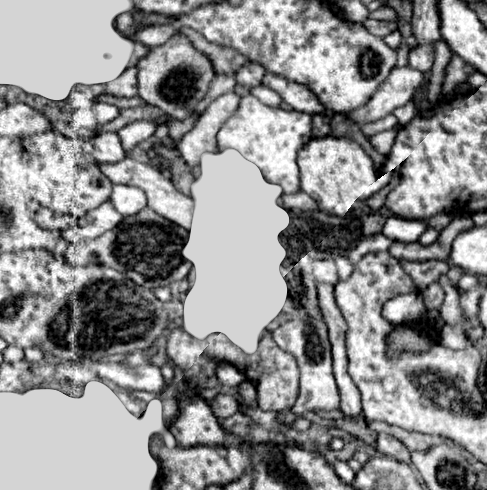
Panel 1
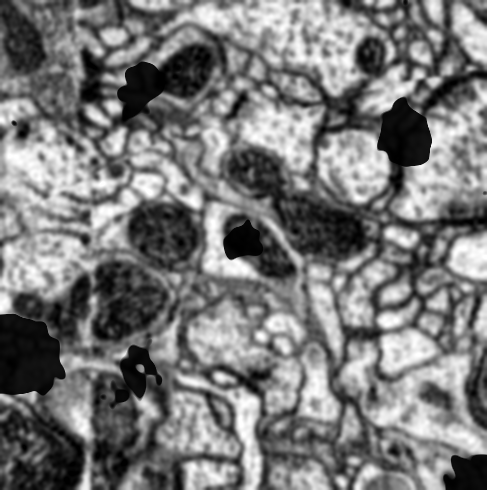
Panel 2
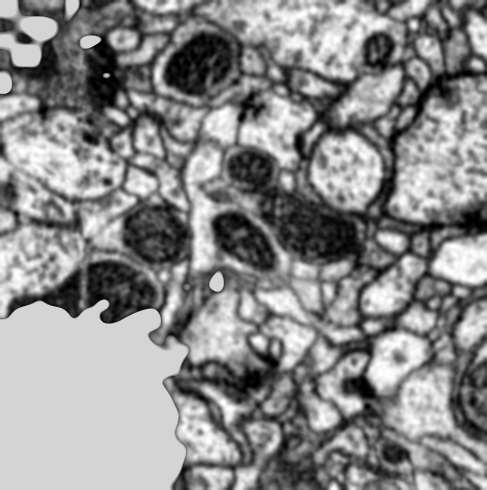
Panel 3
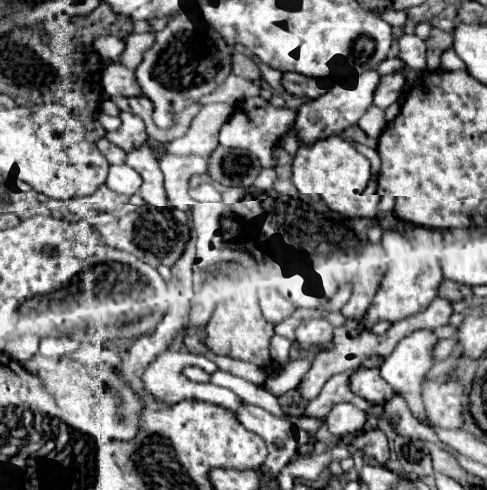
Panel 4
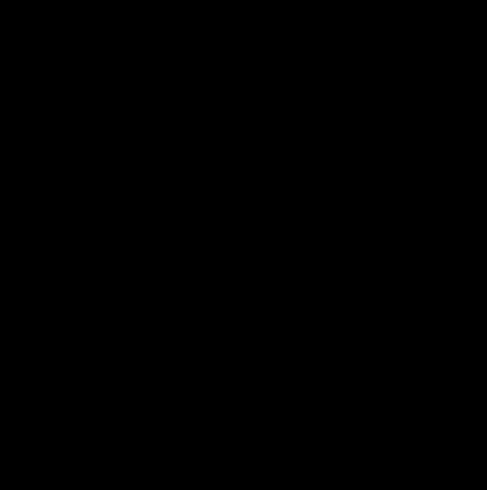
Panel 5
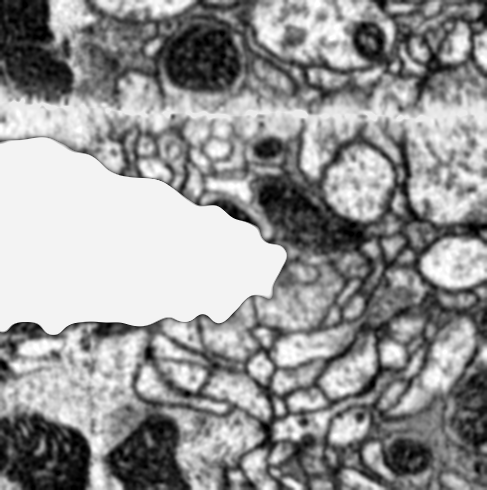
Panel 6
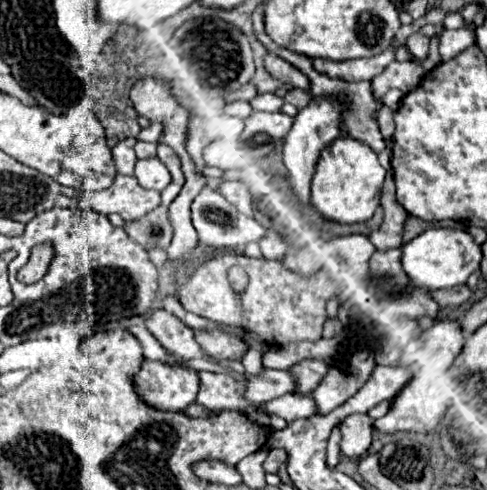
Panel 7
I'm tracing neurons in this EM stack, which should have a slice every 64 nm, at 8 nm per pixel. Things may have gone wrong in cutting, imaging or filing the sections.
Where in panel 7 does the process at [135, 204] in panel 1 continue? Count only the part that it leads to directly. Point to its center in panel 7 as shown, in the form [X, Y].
[153, 174]

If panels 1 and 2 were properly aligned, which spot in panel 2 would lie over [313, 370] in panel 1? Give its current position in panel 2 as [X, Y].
[312, 376]

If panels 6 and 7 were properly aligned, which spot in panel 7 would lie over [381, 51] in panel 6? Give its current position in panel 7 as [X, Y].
[384, 44]

